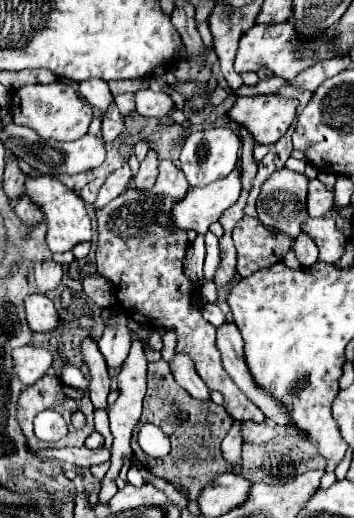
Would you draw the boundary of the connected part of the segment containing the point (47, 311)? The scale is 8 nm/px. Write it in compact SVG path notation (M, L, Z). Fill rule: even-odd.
M42 293L28 295L24 299L24 309L26 309L26 321L28 321L30 329L42 331L42 333L52 333L58 327L58 313L56 313L50 297L46 297Z

